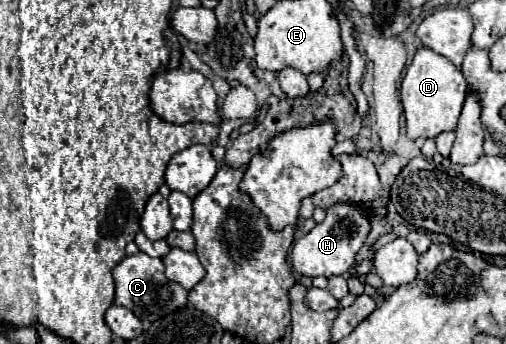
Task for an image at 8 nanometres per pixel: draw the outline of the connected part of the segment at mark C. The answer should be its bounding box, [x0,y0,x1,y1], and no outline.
[114,252,188,324]

